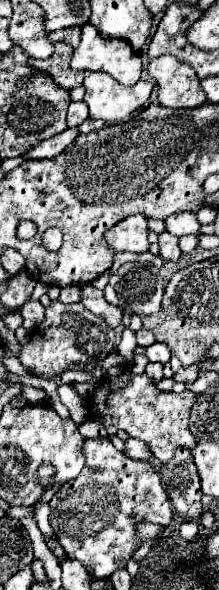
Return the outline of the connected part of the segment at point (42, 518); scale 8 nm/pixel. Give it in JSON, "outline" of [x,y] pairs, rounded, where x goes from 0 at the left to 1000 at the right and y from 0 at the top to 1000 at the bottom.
{"outline":[[[178,854],[160,861],[160,881],[169,881],[169,892],[178,892],[196,912],[205,915],[251,915],[251,902],[224,888],[224,854]]]}

